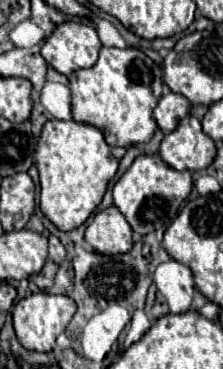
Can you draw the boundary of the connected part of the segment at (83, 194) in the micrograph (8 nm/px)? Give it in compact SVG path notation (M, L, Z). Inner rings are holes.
M49 120L43 126L35 162L41 180L39 208L59 230L65 232L87 222L87 218L101 204L103 194L115 178L119 166L103 134L95 126L77 124L75 120Z

